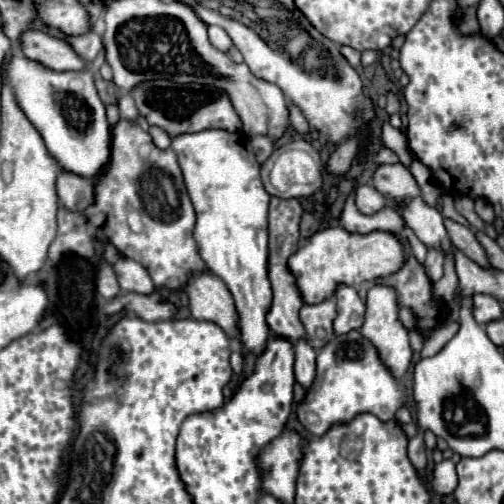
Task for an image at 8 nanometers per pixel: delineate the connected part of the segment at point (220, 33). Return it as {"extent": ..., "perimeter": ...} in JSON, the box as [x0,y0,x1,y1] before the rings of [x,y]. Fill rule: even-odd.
{"extent":[209,27,231,51],"perimeter":[[[209,27],[209,39],[211,39],[211,45],[217,47],[219,51],[227,51],[231,47],[231,39],[221,27]]]}

